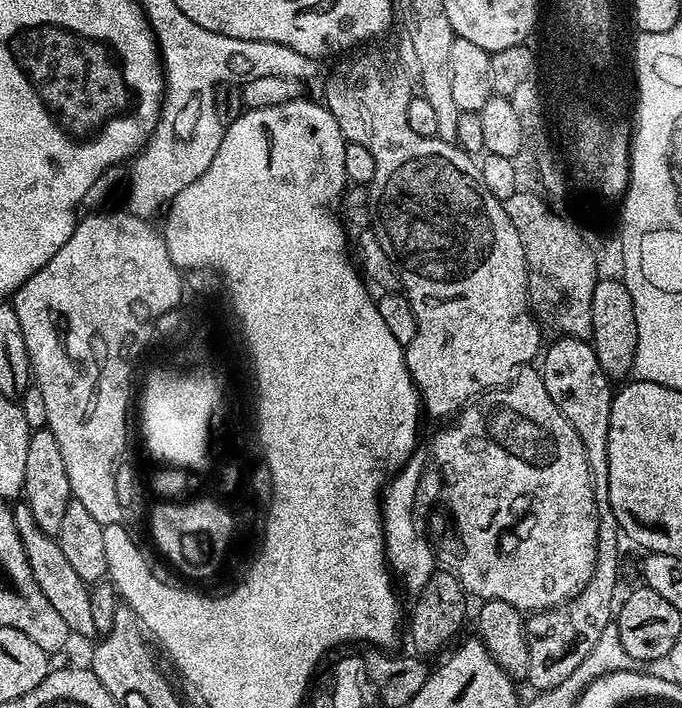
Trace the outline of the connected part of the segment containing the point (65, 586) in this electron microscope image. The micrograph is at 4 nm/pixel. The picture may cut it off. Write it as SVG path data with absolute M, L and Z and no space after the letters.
M20 502L12 508L12 517L14 526L18 530L20 540L25 546L26 560L29 562L29 568L38 589L42 592L43 597L58 610L59 617L66 622L69 633L73 637L97 635L93 614L90 611L90 588L85 584L82 578L70 567L70 561L62 555L62 546L58 546L55 536L46 534L34 522L34 514L30 514L28 505Z

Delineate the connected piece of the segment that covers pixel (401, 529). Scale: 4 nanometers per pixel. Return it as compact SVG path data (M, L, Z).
M427 451L413 452L403 468L389 479L382 493L382 511L384 513L384 553L388 556L389 569L397 577L404 579L406 587L417 594L430 581L432 573L437 571L438 561L433 545L424 537L420 524L412 511L427 500L439 501L442 496L440 469L436 467Z

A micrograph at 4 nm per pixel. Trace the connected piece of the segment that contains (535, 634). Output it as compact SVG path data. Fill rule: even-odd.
M561 335L556 338L556 341L549 348L547 345L543 349L543 360L544 365L541 366L538 376L539 379L544 381L546 394L550 394L550 398L554 398L554 406L558 406L558 410L562 410L566 422L570 422L570 426L574 426L574 430L578 430L578 438L582 438L582 446L586 450L586 458L592 471L592 488L596 491L597 497L600 497L596 502L598 514L600 515L600 533L598 534L598 546L596 547L594 574L587 577L586 583L588 585L585 583L578 595L570 600L565 600L563 604L558 604L555 608L546 608L543 612L533 612L527 617L526 635L528 649L530 650L527 683L529 685L533 684L533 689L536 690L553 688L558 686L558 682L564 681L582 663L582 658L586 658L586 654L590 654L594 642L598 642L602 630L606 630L606 626L613 619L614 604L612 606L612 599L616 596L616 579L620 576L621 540L612 507L608 505L607 499L604 499L608 495L608 431L610 430L610 406L614 395L613 381L602 370L602 366L596 357L595 348L587 339L578 336Z

